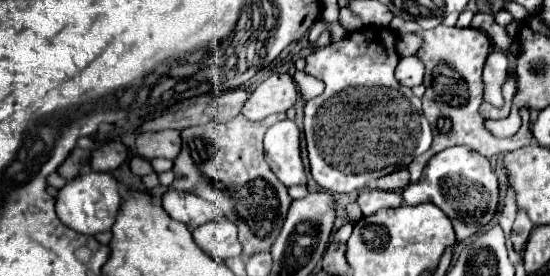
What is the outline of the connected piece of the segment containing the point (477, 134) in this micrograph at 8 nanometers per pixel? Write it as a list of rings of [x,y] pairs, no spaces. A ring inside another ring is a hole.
[[[438,25],[432,31],[424,31],[420,33],[420,37],[424,39],[420,51],[416,53],[424,65],[426,65],[426,75],[424,75],[424,87],[426,93],[422,97],[422,111],[432,127],[434,133],[434,143],[432,147],[416,157],[410,165],[410,183],[416,183],[422,175],[422,169],[426,167],[428,159],[436,153],[440,153],[446,147],[452,145],[466,145],[474,151],[478,151],[484,157],[494,157],[500,153],[510,153],[518,147],[530,145],[534,143],[532,131],[530,131],[530,115],[528,109],[520,109],[522,121],[524,125],[520,127],[520,131],[510,137],[510,139],[496,139],[492,133],[488,133],[484,129],[484,117],[478,113],[478,107],[482,103],[482,95],[484,95],[484,83],[482,83],[482,67],[484,61],[490,53],[490,39],[482,29],[474,29],[474,27],[466,27],[466,29],[458,29],[458,27],[446,27],[446,25]]]

